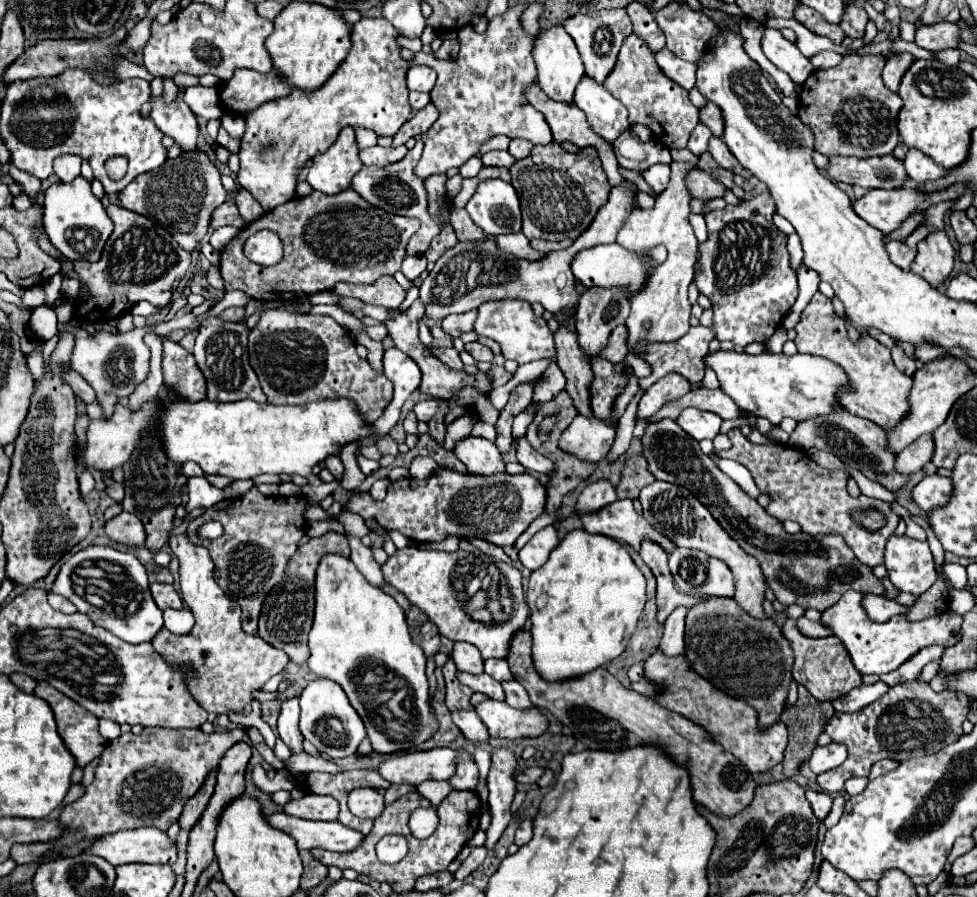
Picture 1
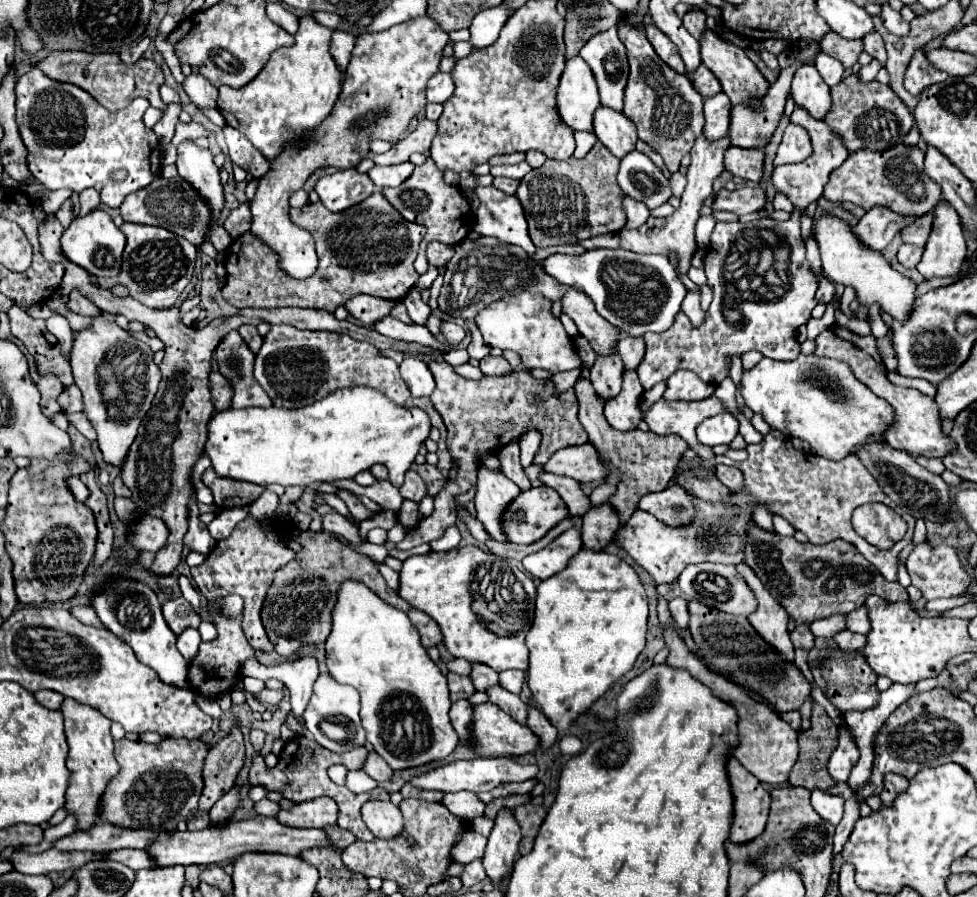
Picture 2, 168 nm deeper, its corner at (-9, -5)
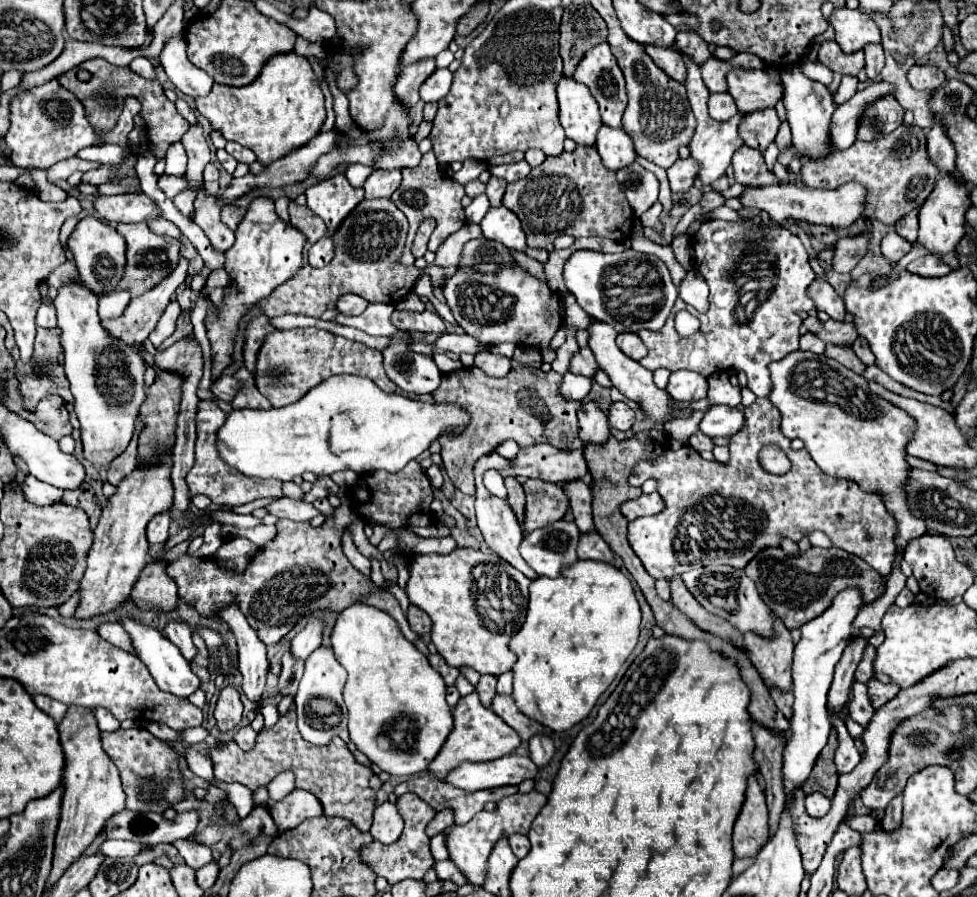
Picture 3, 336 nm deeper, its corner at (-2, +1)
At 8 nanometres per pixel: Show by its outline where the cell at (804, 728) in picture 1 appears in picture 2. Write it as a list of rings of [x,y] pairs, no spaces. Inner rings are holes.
[[[813,702],[813,712],[811,712],[811,728],[807,730],[799,730],[797,732],[799,738],[799,760],[793,766],[791,774],[789,774],[789,782],[793,786],[803,786],[807,790],[825,790],[829,786],[833,786],[835,782],[831,780],[829,772],[827,772],[827,760],[831,756],[831,752],[837,748],[837,738],[839,738],[839,728],[837,724],[827,716],[827,712]]]

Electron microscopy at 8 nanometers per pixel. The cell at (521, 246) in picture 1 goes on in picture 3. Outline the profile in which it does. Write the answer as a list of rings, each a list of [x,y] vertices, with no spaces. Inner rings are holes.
[[[632,248],[618,254],[578,250],[564,266],[564,280],[578,304],[596,320],[614,326],[618,332],[662,328],[662,260]]]

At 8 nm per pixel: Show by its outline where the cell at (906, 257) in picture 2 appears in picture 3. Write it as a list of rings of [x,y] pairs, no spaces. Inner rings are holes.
[[[892,232],[892,234],[886,234],[886,236],[882,238],[880,248],[882,248],[882,254],[884,254],[884,258],[886,258],[888,262],[898,262],[904,254],[910,252],[912,246],[910,246],[902,236],[898,236],[896,232]]]

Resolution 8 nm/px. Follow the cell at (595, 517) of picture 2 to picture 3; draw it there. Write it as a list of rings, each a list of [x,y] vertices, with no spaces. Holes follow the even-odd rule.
[[[598,532],[582,534],[578,542],[578,558],[580,560],[596,560],[596,562],[606,562],[614,566],[614,552],[610,546],[602,540]]]

